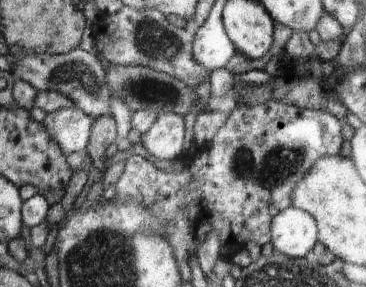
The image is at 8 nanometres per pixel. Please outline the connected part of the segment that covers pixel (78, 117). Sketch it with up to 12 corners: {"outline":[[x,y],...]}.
{"outline":[[48,113],[43,125],[64,154],[87,148],[94,118]]}

